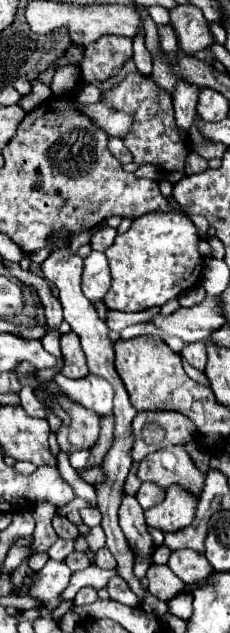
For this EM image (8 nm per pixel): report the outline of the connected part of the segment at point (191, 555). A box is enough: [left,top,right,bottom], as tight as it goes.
[167,549,213,583]

